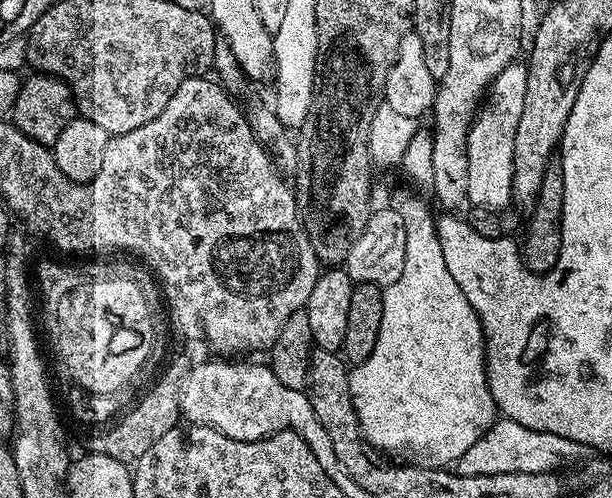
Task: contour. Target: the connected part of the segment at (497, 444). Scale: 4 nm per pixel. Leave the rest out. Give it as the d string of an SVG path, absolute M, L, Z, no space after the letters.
M499 417L460 456L456 463L457 473L464 476L492 476L496 473L552 473L561 471L561 466L570 466L573 462L581 463L588 454L588 447L576 444L576 440L564 440L564 436L556 436L552 432L536 432L532 428L524 428L524 424L516 424L516 420Z

